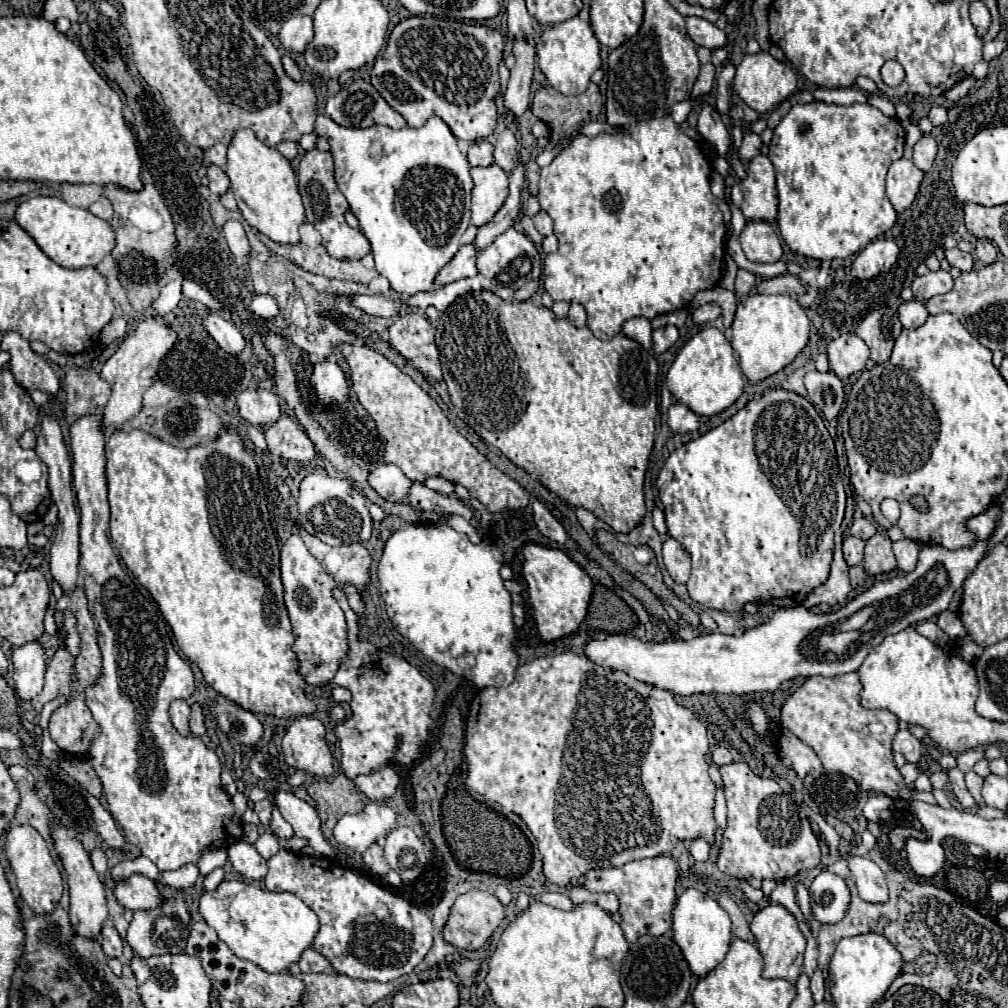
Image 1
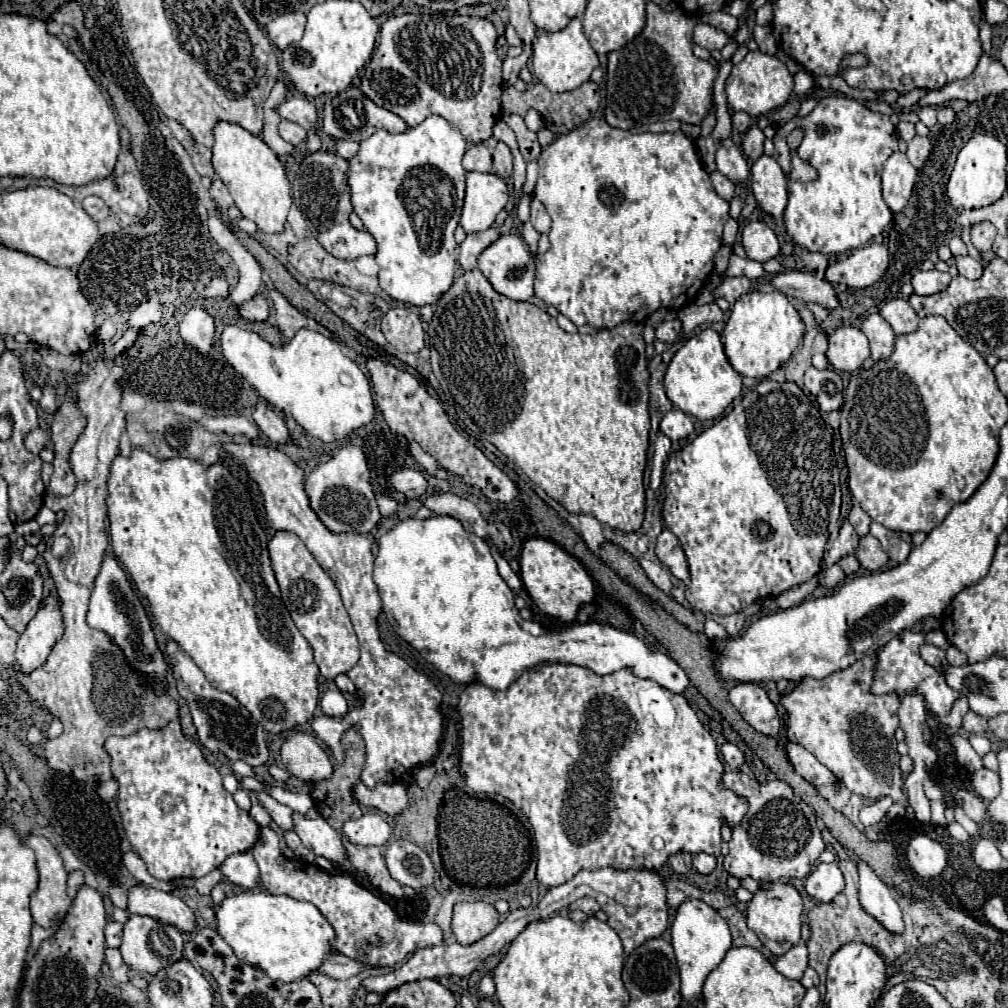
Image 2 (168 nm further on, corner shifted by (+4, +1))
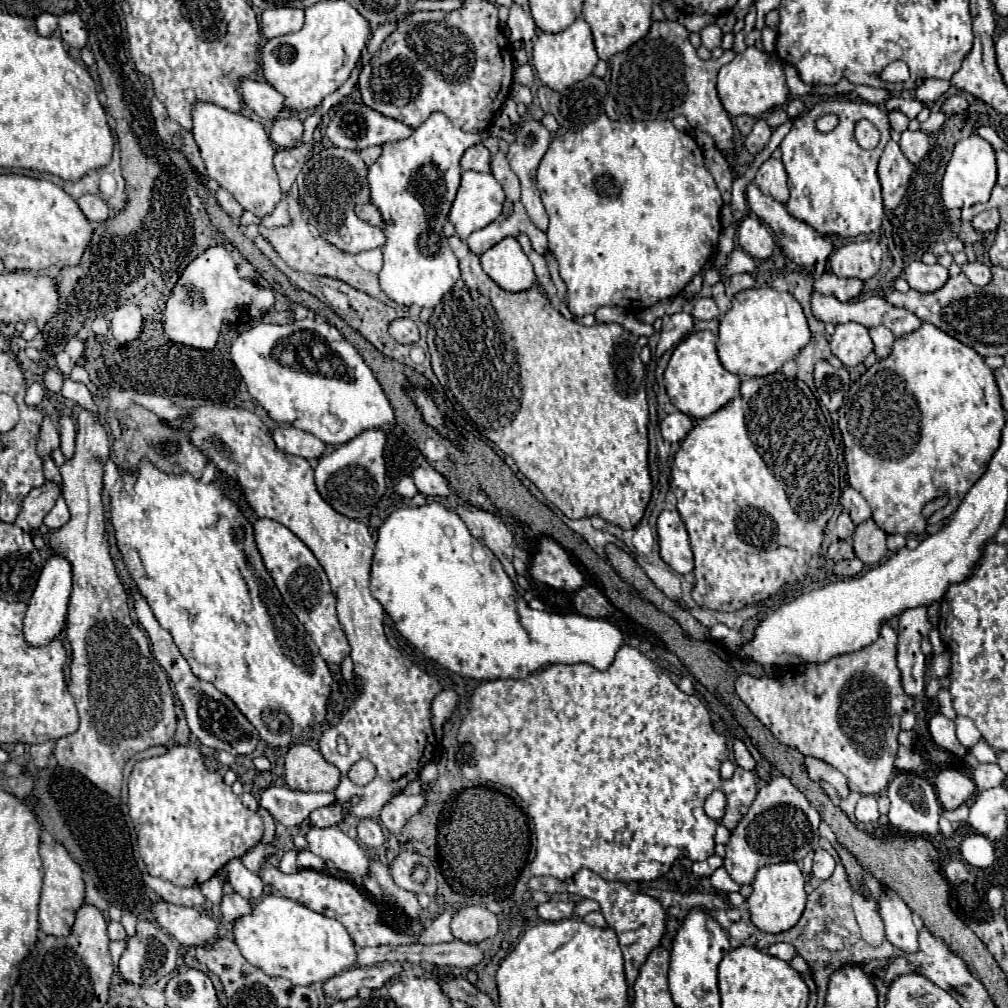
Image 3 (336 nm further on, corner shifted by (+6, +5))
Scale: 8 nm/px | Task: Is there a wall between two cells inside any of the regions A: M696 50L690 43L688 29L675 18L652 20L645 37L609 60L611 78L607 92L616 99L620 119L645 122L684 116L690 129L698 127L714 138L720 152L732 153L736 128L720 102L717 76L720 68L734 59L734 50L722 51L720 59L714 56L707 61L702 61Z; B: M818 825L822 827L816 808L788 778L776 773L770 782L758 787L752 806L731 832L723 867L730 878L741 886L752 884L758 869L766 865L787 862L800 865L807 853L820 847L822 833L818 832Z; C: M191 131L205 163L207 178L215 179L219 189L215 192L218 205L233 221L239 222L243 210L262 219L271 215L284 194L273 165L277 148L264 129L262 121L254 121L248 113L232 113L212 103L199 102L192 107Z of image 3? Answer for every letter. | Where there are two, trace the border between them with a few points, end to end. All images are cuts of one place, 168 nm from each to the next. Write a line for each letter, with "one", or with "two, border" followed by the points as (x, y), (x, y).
A: one
B: one
C: two, border (219, 187), (224, 188), (243, 209)

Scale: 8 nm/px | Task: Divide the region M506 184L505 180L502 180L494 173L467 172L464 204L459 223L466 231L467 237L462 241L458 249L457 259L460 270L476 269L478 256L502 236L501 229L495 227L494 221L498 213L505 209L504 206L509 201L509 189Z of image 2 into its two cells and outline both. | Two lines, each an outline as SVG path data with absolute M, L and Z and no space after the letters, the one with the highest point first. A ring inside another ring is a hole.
M467 172L460 225L466 234L495 227L495 219L509 201L505 180L494 173Z
M493 227L481 233L467 234L457 254L460 270L476 269L478 256L496 242L502 234L499 227Z

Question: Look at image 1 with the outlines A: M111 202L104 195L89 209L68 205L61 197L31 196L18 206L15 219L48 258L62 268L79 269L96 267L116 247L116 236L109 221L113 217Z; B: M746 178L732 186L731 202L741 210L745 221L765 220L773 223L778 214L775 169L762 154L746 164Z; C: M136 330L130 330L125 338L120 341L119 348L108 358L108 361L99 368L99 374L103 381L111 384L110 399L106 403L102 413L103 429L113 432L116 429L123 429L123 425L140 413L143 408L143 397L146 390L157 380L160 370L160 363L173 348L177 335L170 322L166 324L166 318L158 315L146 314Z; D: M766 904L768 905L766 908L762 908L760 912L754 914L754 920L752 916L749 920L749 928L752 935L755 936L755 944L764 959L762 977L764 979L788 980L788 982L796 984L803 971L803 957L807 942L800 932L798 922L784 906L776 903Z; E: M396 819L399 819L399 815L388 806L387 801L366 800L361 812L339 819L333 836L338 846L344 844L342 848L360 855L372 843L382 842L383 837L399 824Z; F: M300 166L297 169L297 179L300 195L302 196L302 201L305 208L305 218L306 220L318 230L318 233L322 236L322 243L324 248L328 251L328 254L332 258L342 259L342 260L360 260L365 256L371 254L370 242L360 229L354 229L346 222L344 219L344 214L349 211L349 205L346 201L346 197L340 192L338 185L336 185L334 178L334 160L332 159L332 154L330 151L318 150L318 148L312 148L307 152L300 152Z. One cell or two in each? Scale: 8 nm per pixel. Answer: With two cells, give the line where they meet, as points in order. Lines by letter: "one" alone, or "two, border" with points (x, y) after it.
A: two, border (88, 209), (95, 215), (108, 221)
B: one
C: one
D: one
E: one
F: one

